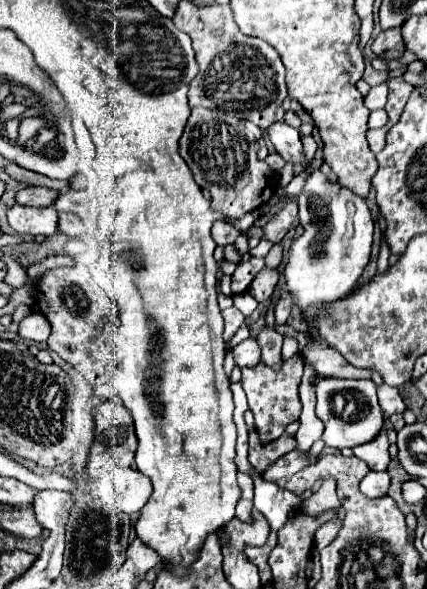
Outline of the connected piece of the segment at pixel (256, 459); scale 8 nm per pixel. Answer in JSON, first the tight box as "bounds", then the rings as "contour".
{"bounds":[248,427,297,473],"contour":[[[253,427],[249,429],[248,459],[259,473],[263,473],[263,469],[267,469],[273,461],[277,461],[277,459],[283,457],[283,455],[289,453],[289,451],[293,451],[295,447],[297,447],[295,435],[284,432],[281,437],[274,442],[261,445],[259,439],[257,439],[255,429],[253,429]]]}

